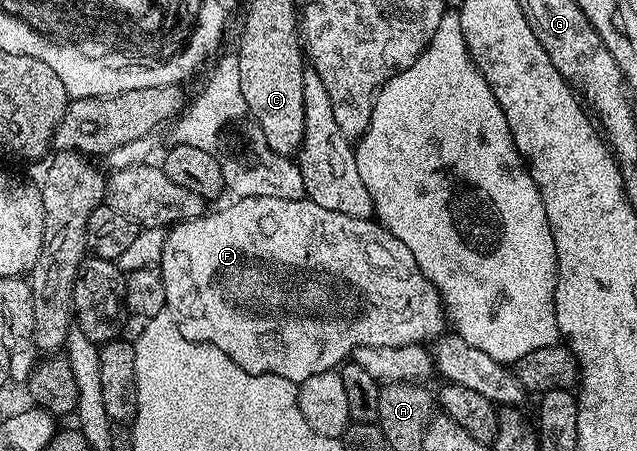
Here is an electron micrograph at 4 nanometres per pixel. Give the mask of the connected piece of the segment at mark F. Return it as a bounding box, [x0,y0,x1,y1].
[157,196,449,384]

